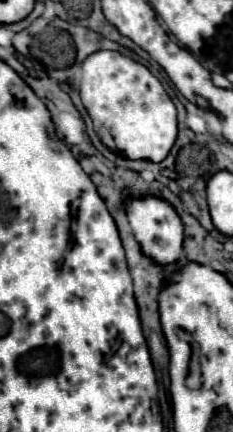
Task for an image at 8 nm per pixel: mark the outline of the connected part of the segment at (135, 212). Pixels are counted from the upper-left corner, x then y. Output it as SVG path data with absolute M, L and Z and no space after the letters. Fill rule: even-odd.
M134 197L134 199L130 199L128 219L130 219L130 227L132 227L136 241L140 243L144 253L148 257L152 257L156 263L168 265L180 257L182 239L184 239L184 225L168 201L156 199L156 197L142 197L142 199Z

